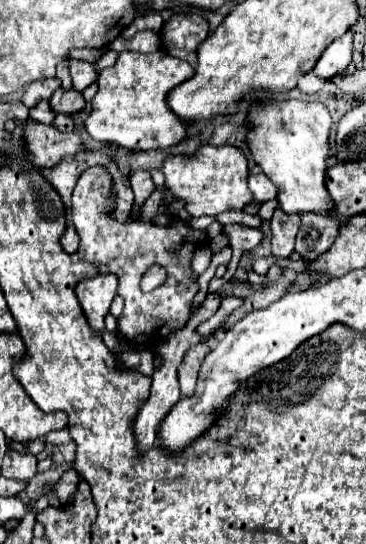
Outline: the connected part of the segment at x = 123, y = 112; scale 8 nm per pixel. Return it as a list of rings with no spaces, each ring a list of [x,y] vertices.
[[[124,52],[112,68],[98,76],[98,92],[92,98],[92,114],[86,118],[86,132],[98,142],[118,144],[126,150],[154,150],[180,144],[190,130],[190,124],[178,118],[166,98],[178,84],[190,80],[194,70],[188,62],[168,54],[138,54]]]

